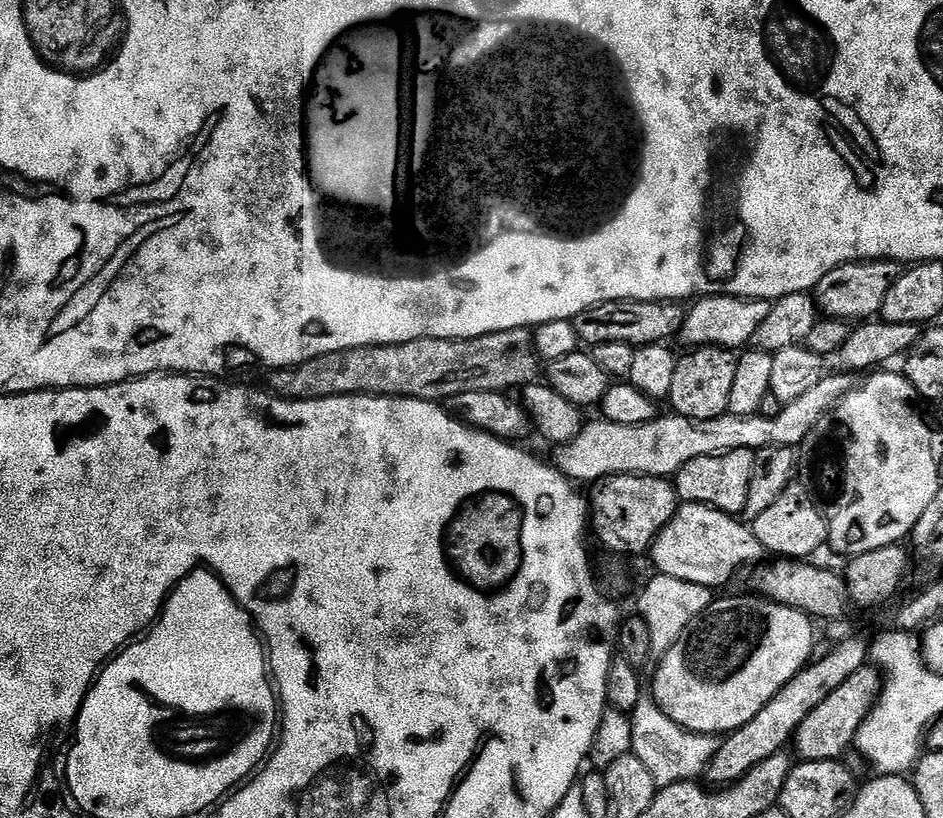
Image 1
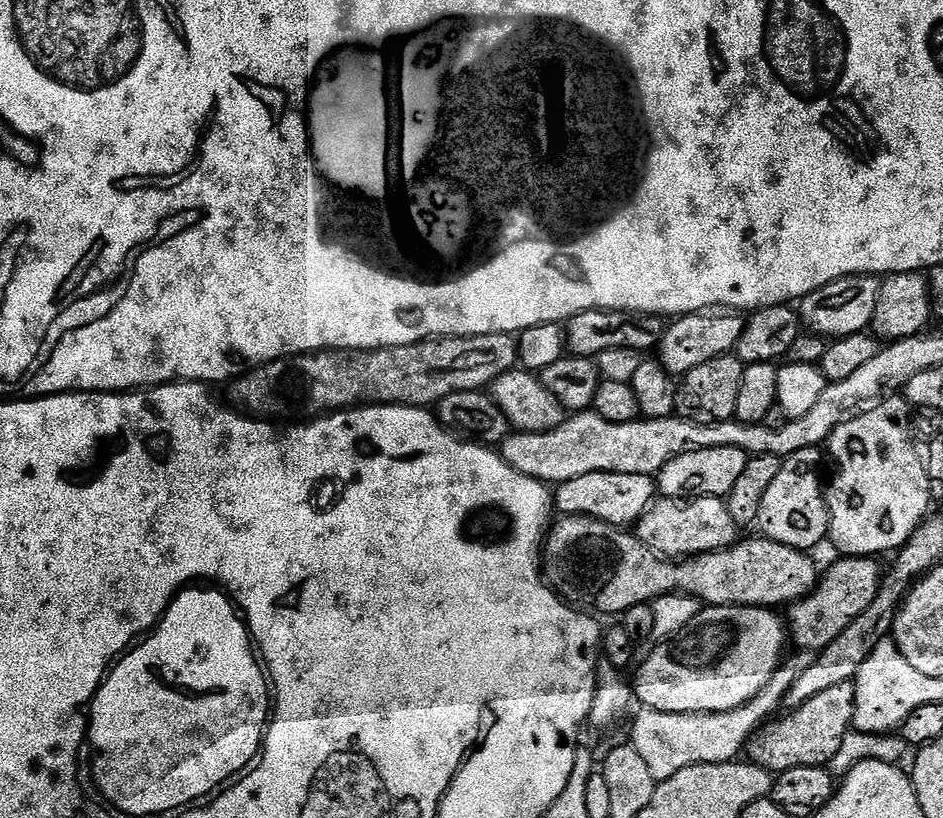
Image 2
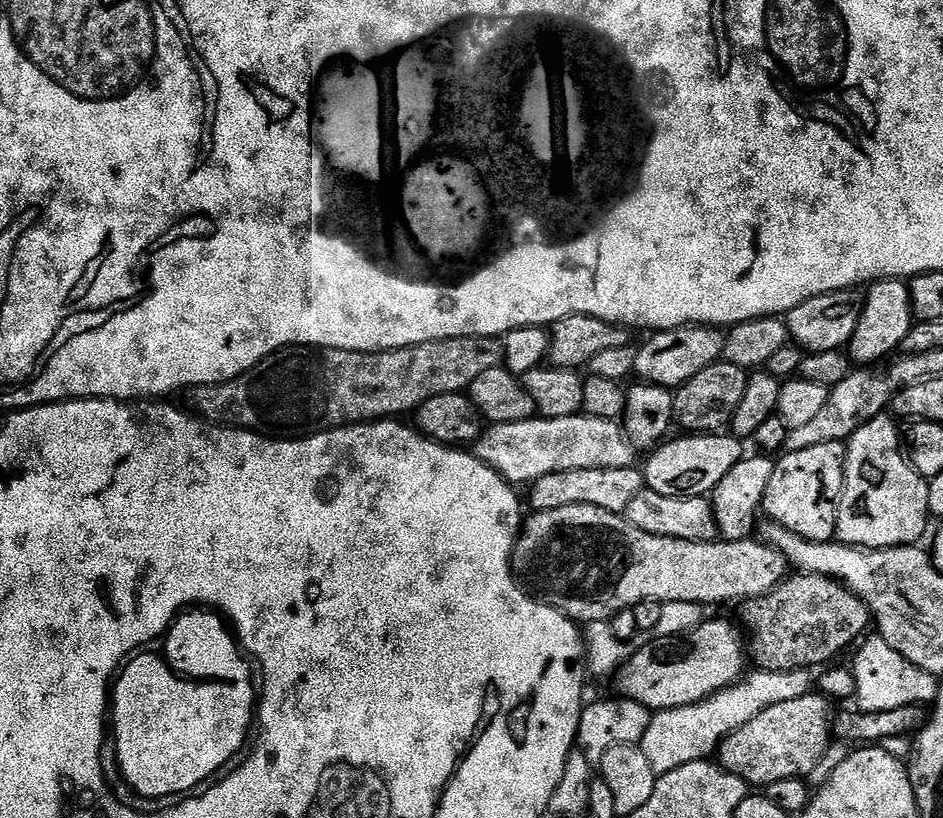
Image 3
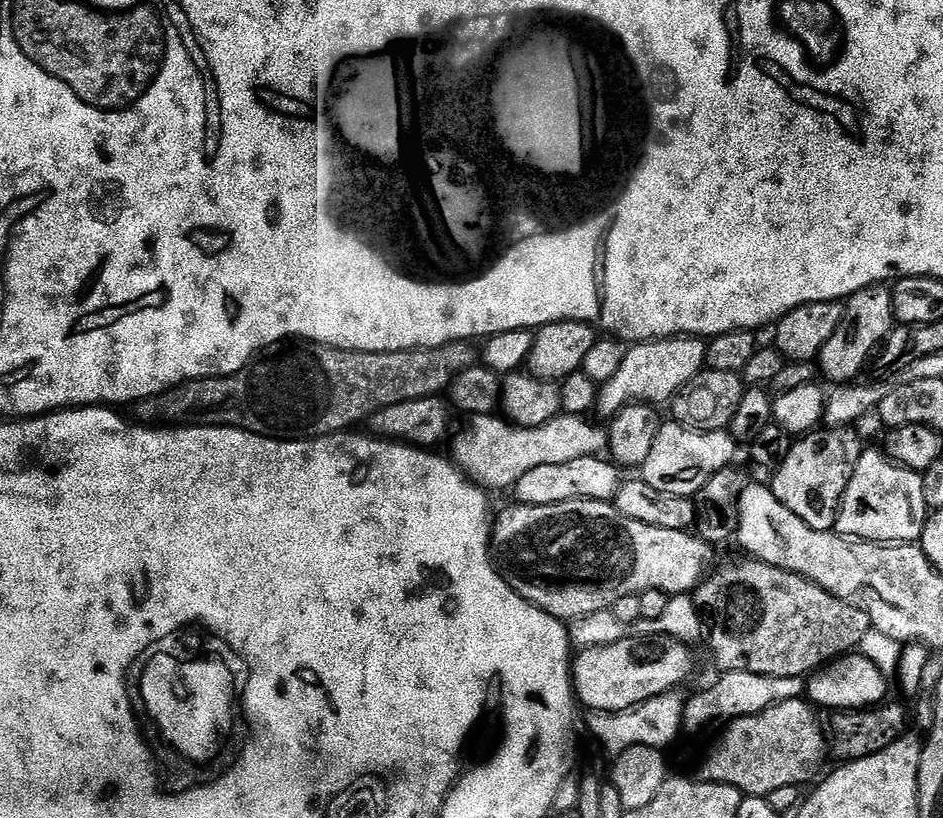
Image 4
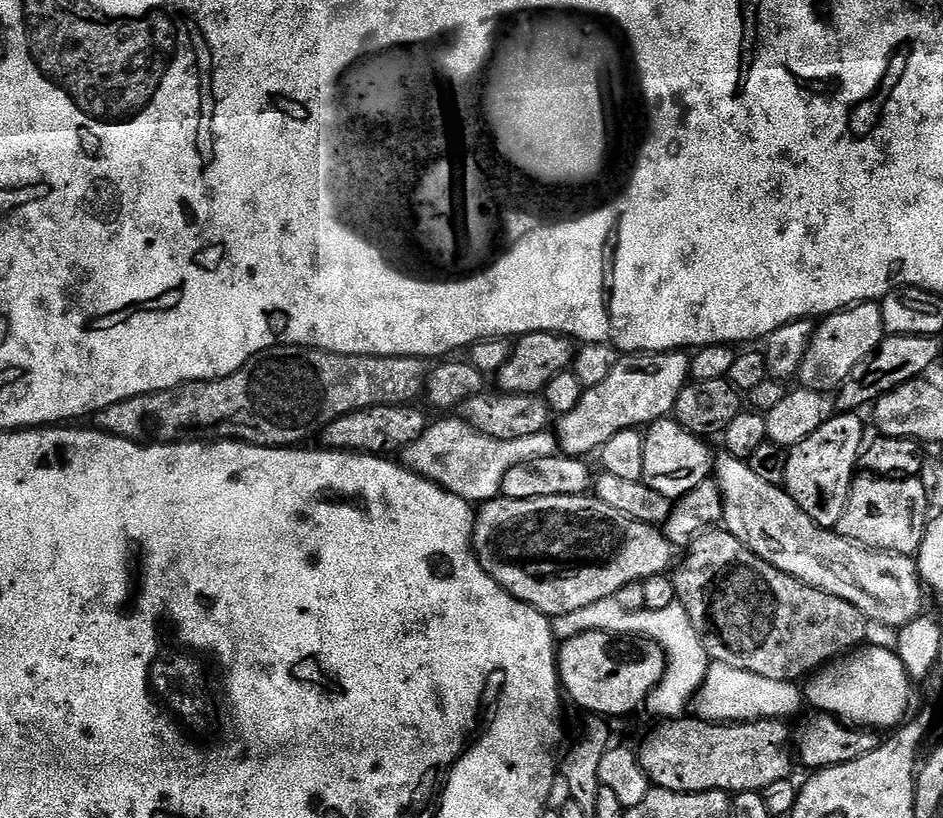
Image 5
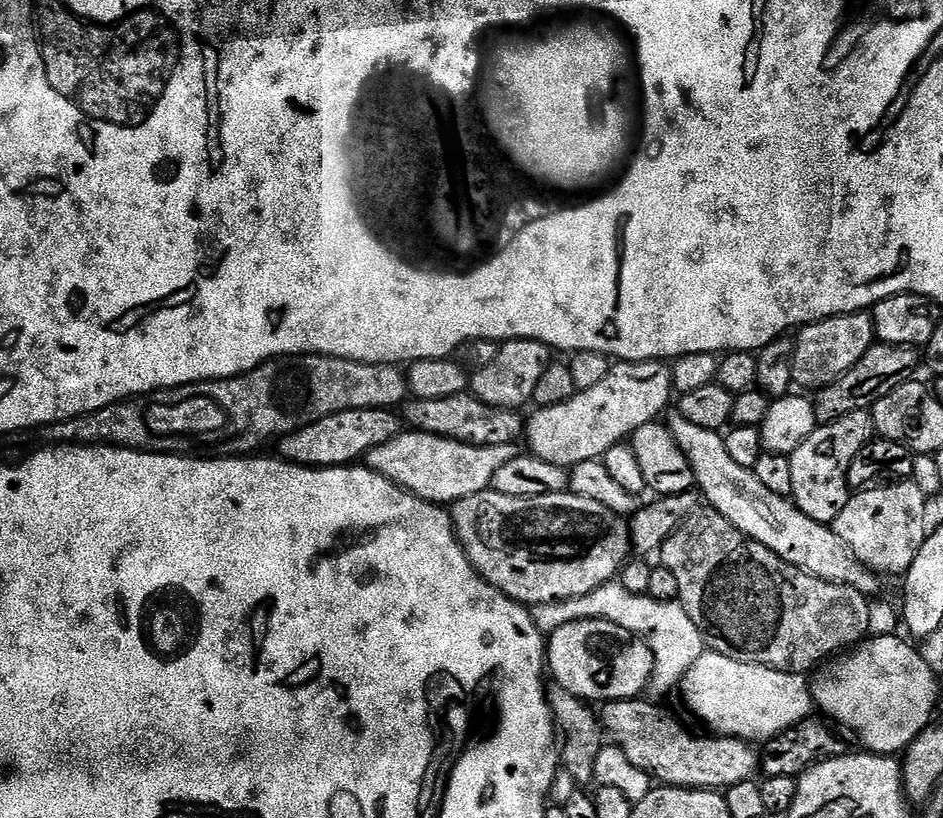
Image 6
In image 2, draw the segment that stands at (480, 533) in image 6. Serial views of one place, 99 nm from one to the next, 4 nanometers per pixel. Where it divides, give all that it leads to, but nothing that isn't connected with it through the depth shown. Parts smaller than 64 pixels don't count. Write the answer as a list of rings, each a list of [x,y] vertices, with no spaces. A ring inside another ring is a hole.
[[[561,515],[559,519],[549,527],[542,545],[542,575],[548,587],[553,589],[557,596],[567,600],[573,606],[583,606],[597,613],[622,614],[630,610],[630,606],[651,604],[659,596],[673,594],[693,596],[694,599],[708,606],[741,604],[751,608],[776,610],[779,609],[779,604],[791,606],[802,597],[809,596],[812,589],[816,587],[818,579],[818,568],[816,572],[815,562],[808,557],[811,555],[799,548],[782,546],[782,542],[763,538],[741,539],[731,548],[723,548],[720,552],[707,552],[701,556],[684,558],[677,562],[656,555],[631,531],[615,528],[601,520],[595,520],[589,516],[566,515]]]

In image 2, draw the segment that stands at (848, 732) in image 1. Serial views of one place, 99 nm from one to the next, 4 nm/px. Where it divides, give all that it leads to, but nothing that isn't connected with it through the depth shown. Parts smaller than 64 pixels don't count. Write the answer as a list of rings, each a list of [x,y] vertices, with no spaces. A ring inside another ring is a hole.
[[[851,680],[831,690],[822,690],[822,694],[814,694],[810,702],[785,711],[781,720],[765,723],[748,741],[747,759],[773,774],[794,770],[794,766],[831,765],[831,760],[844,748],[844,739],[852,728],[855,705],[856,685]]]

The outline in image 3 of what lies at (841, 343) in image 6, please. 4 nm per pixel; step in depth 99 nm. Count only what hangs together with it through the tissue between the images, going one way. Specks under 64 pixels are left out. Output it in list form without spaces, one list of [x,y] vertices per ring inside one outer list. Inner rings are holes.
[[[885,278],[869,283],[864,296],[864,309],[858,318],[852,340],[846,346],[849,360],[856,366],[876,366],[887,361],[893,355],[891,352],[899,349],[906,334],[910,334],[913,323],[910,294],[903,279]]]

